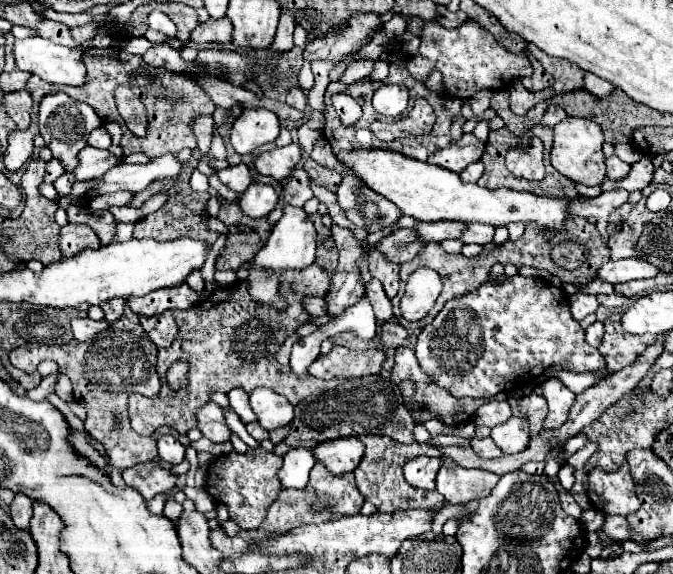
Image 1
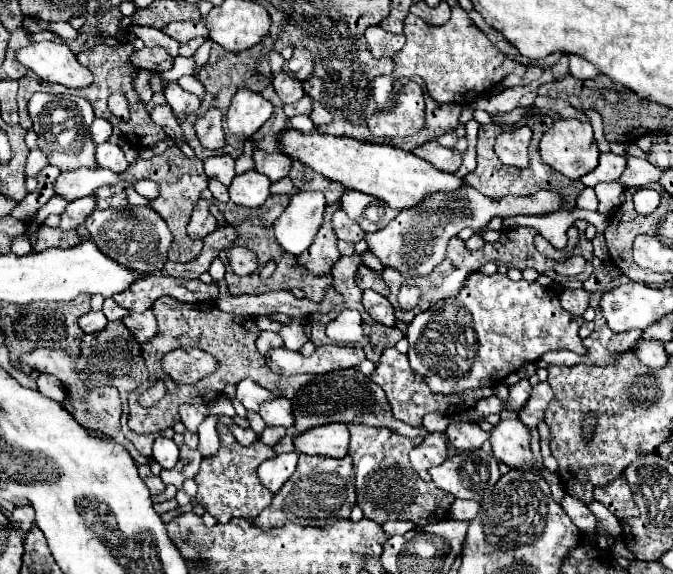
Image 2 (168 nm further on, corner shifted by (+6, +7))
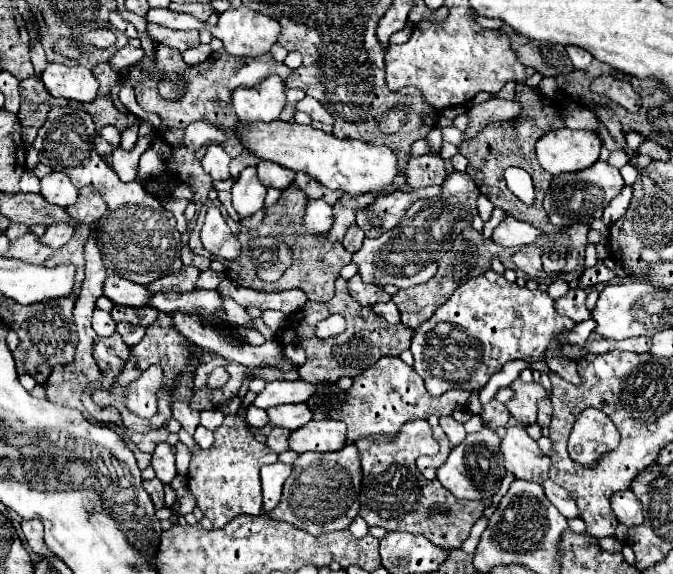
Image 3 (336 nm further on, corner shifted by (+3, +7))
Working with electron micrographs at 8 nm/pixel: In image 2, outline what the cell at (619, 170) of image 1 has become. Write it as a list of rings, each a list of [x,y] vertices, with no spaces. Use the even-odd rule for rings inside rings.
[[[612,152],[608,154],[600,154],[600,164],[596,170],[592,170],[592,174],[586,174],[584,178],[580,178],[580,182],[584,186],[594,188],[598,182],[612,182],[616,178],[620,178],[620,174],[626,168],[627,159],[624,156],[616,156]]]

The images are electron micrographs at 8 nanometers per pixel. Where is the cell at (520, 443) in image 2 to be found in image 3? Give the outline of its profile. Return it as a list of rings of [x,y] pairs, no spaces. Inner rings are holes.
[[[507,426],[501,444],[505,468],[515,478],[529,482],[543,482],[549,474],[549,456],[543,454],[537,442],[525,432],[523,426]]]

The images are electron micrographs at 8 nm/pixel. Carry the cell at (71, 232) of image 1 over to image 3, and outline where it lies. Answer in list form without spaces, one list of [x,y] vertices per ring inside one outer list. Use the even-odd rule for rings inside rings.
[[[25,234],[11,242],[9,250],[3,254],[3,258],[17,258],[31,264],[43,264],[49,256],[53,256],[55,250],[47,250],[47,246],[39,246],[39,238],[35,234]]]

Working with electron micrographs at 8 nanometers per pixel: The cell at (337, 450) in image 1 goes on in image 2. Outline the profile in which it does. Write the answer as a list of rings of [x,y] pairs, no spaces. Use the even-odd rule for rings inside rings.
[[[318,426],[294,438],[294,446],[302,454],[344,458],[348,454],[350,432],[348,426]]]

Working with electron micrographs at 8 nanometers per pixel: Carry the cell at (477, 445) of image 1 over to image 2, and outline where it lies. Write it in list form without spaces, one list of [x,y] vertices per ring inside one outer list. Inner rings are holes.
[[[460,422],[460,424],[450,424],[446,428],[446,436],[454,448],[464,452],[476,452],[482,448],[482,444],[488,440],[490,434],[484,432],[474,422]]]

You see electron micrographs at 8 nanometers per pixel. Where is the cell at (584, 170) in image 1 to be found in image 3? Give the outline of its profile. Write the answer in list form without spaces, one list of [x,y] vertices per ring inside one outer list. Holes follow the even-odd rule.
[[[553,130],[537,142],[537,160],[549,174],[577,172],[599,160],[601,142],[587,130]]]

